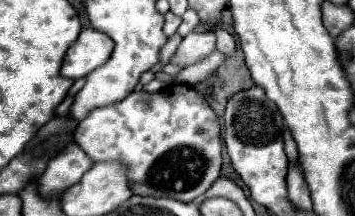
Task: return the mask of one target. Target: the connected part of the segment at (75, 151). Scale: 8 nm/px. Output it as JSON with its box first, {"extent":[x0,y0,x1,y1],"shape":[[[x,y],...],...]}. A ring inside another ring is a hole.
{"extent":[39,142,93,196],"shape":[[[71,142],[61,154],[49,160],[47,170],[39,180],[39,192],[43,196],[61,196],[61,192],[81,180],[81,176],[91,168],[93,160]]]}

